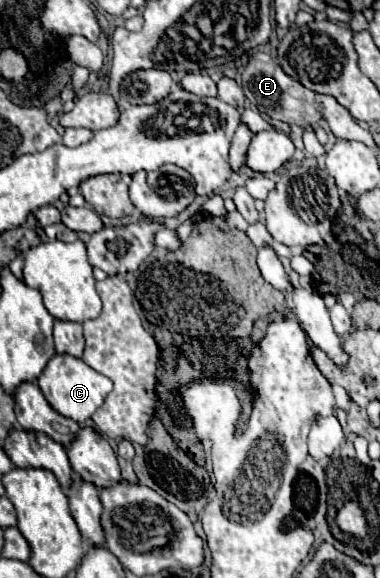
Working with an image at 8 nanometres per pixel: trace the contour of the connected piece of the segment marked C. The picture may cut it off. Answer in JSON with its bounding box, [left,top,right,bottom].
[36,355,112,423]

